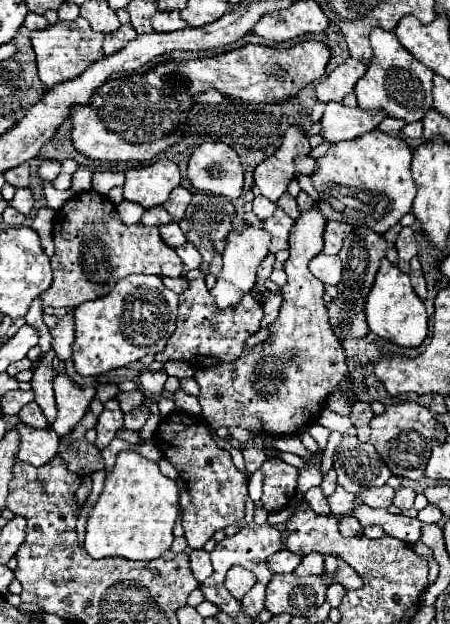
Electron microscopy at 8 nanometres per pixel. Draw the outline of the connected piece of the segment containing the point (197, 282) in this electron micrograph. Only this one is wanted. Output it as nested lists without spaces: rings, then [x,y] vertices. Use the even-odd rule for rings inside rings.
[[[200,270],[188,272],[186,278],[190,280],[190,284],[188,284],[188,290],[180,294],[176,332],[168,340],[166,348],[158,352],[154,358],[162,364],[170,360],[184,360],[192,364],[194,368],[206,368],[206,366],[214,366],[220,362],[236,360],[244,350],[244,340],[260,328],[260,320],[264,316],[262,304],[256,302],[252,296],[244,296],[240,304],[220,310],[216,308],[214,298],[206,288],[204,276],[200,274]]]

